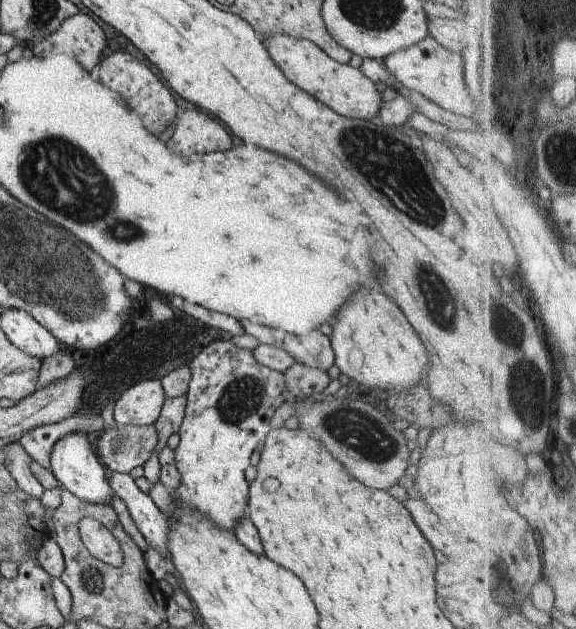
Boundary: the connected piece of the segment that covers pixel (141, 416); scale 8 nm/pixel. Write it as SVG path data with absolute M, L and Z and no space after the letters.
M148 379L128 388L114 405L114 419L120 425L154 425L165 400L160 379Z

